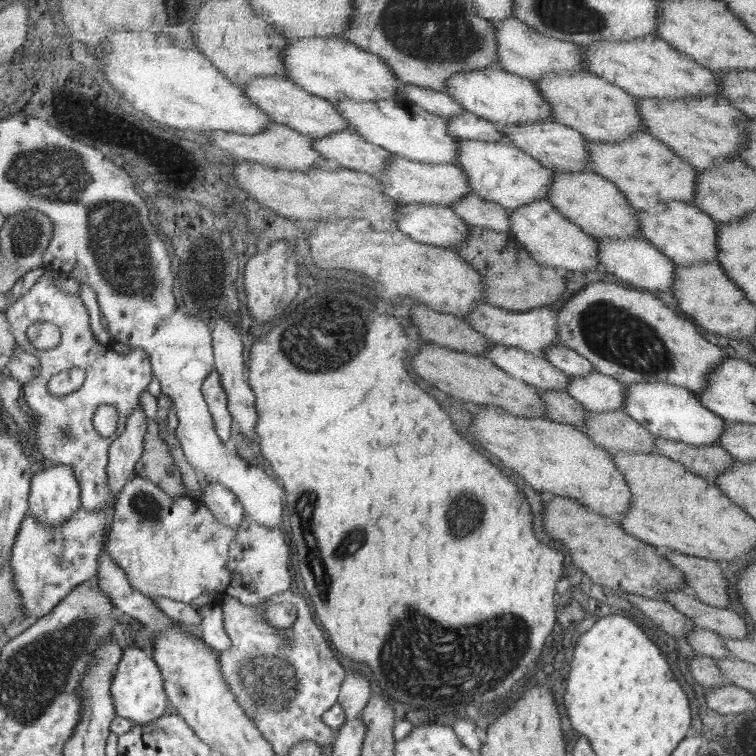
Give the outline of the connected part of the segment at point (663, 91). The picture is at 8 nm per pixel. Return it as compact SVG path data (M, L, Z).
M642 36L635 40L598 40L586 47L588 70L609 83L620 86L638 98L670 98L719 94L719 78L707 67L702 67L689 55L680 53L663 39Z

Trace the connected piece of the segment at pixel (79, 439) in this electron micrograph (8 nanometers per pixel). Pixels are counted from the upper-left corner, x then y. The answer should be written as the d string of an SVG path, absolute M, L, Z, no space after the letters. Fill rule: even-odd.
M45 272L44 276L25 294L21 299L12 306L7 307L3 312L11 324L13 336L17 340L17 346L39 358L42 364L40 375L31 382L23 384L23 392L25 398L25 406L31 409L33 416L36 418L35 429L32 434L35 435L35 446L38 452L44 455L45 459L49 459L54 465L71 465L76 472L77 478L80 480L82 488L82 508L89 512L99 512L100 510L108 510L112 506L114 494L110 487L110 474L108 464L110 461L110 448L113 442L117 441L127 430L126 422L134 413L136 406L139 405L141 392L147 390L147 386L153 380L153 369L151 358L143 348L135 347L133 352L129 352L127 356L117 354L110 347L101 344L92 329L90 314L87 312L87 306L83 302L83 298L79 296L69 296L67 292L63 292L55 280L53 274ZM46 321L55 324L61 328L62 341L54 349L37 350L33 348L30 341L29 328L35 322ZM69 368L84 368L86 370L86 378L83 385L63 396L55 396L49 392L49 380L59 373L66 372ZM101 405L113 405L119 409L119 430L113 436L103 437L94 426L94 416Z

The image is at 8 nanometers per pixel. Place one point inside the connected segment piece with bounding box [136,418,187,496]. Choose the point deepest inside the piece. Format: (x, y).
(157, 464)

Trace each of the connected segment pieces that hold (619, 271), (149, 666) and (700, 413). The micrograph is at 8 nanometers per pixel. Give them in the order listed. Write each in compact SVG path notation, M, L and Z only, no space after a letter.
M599 238L601 274L603 276L613 276L615 280L621 278L623 282L629 284L629 288L647 288L647 290L669 291L673 283L674 265L672 260L652 242L645 238Z
M134 645L124 647L124 656L112 681L112 695L117 716L131 719L135 725L148 725L163 717L170 701L164 687L164 675L156 659Z
M634 382L624 385L628 392L628 402L623 406L623 413L638 420L655 437L660 436L695 446L715 445L720 440L720 434L724 432L725 420L705 410L695 392L677 385L657 382Z

